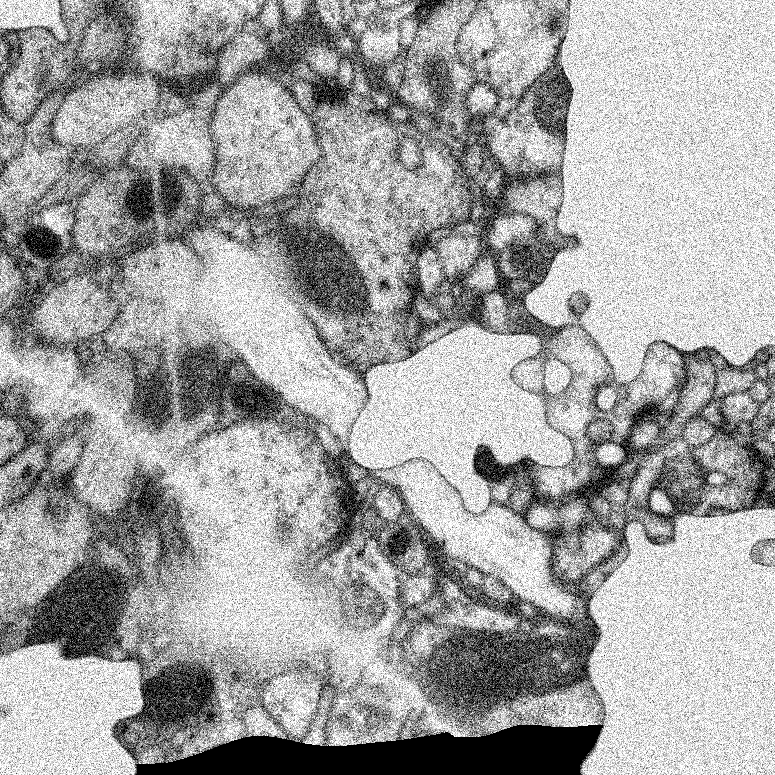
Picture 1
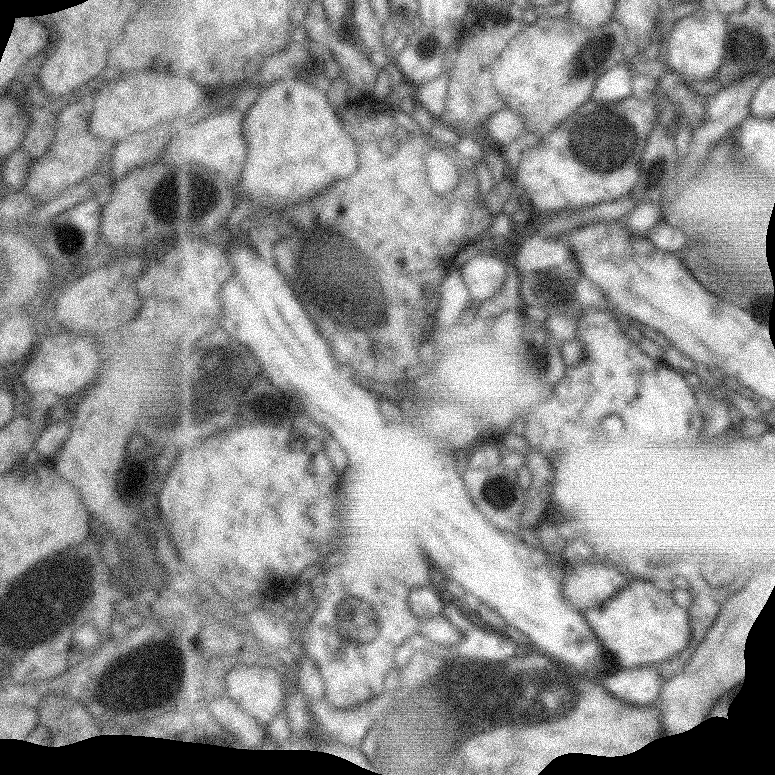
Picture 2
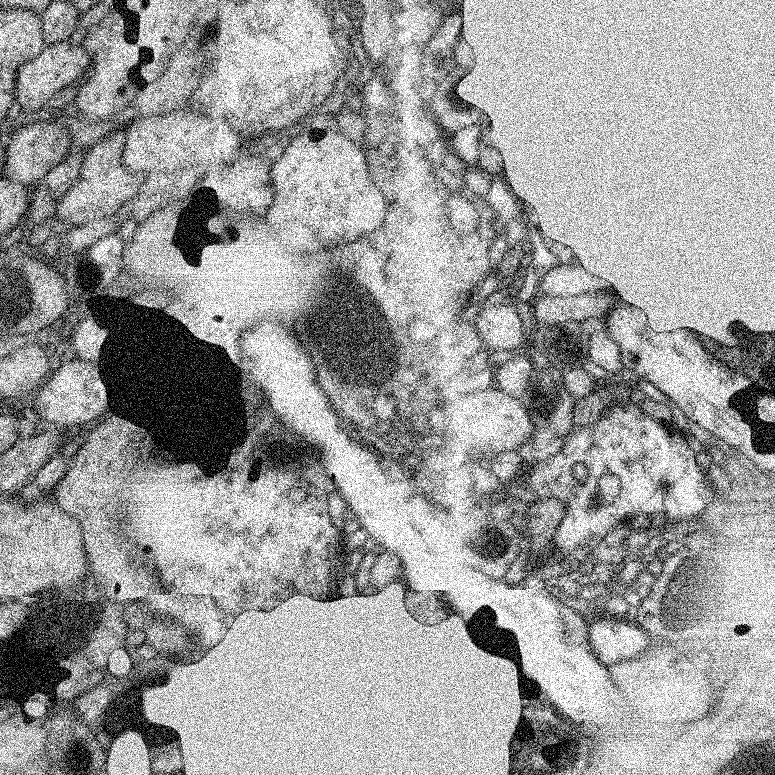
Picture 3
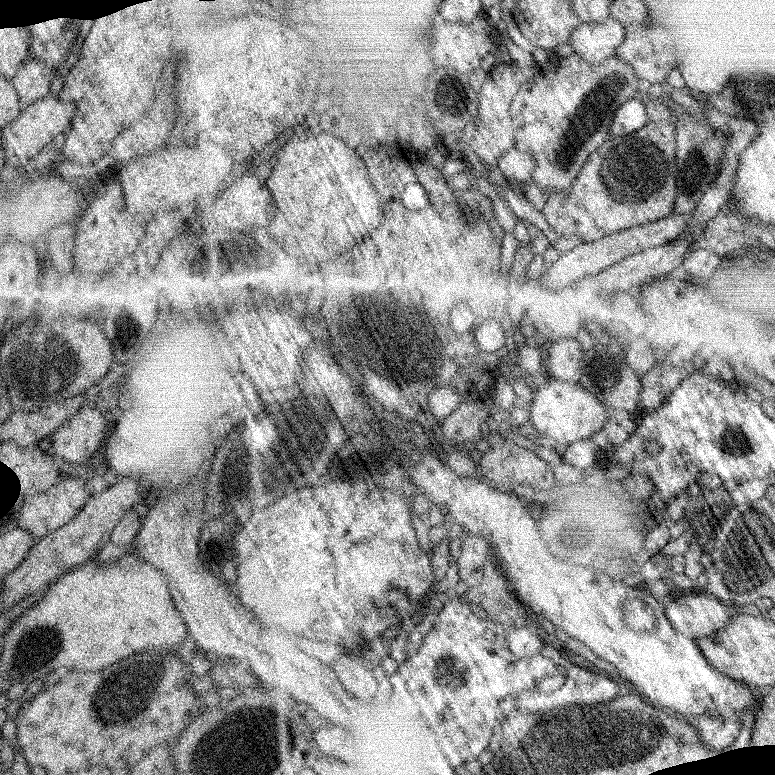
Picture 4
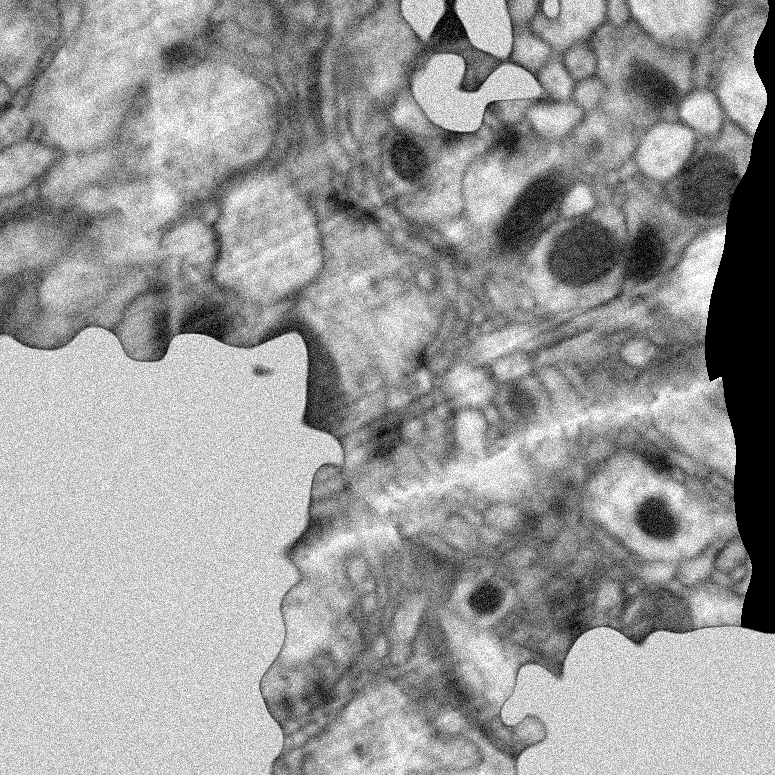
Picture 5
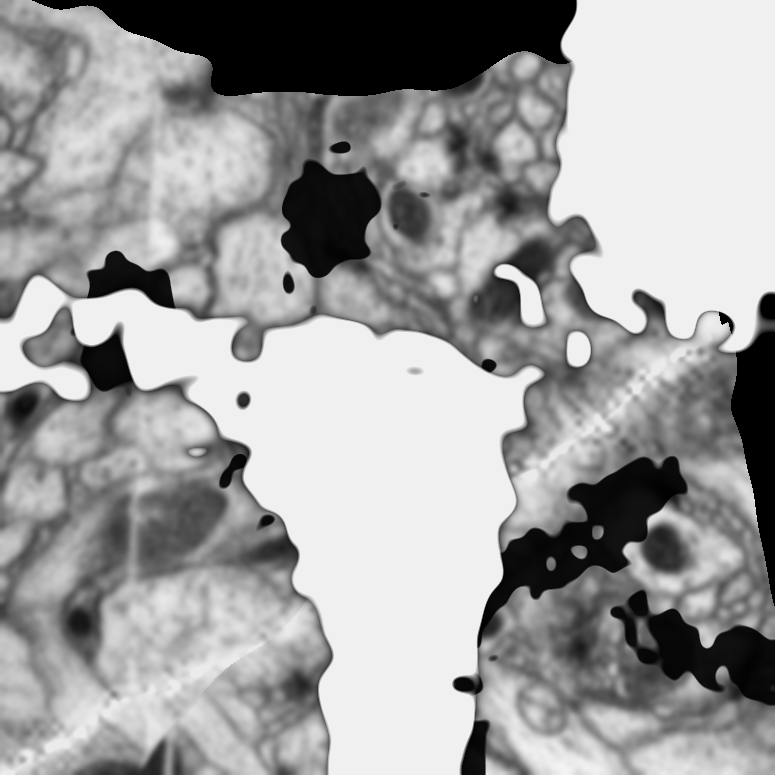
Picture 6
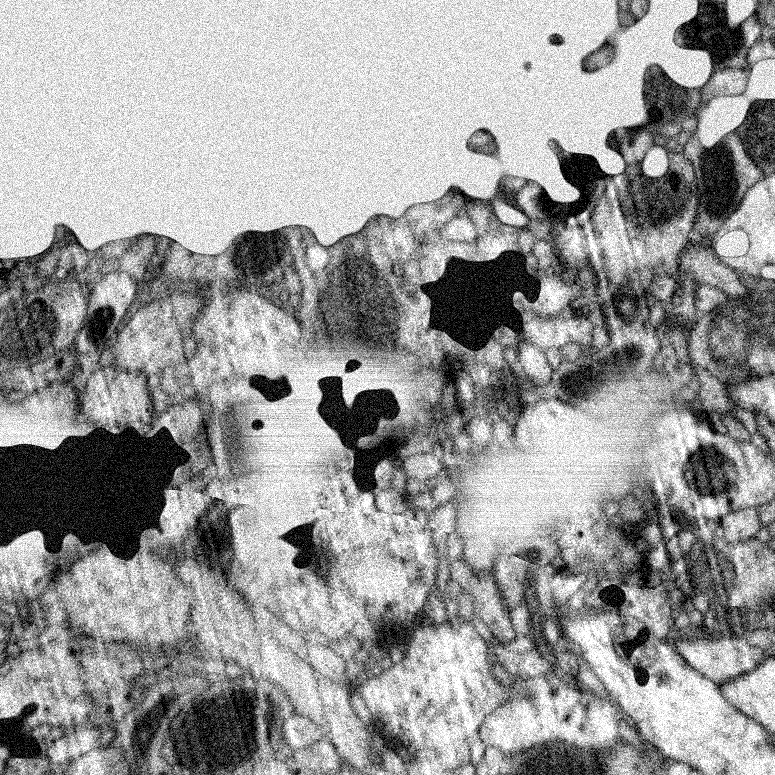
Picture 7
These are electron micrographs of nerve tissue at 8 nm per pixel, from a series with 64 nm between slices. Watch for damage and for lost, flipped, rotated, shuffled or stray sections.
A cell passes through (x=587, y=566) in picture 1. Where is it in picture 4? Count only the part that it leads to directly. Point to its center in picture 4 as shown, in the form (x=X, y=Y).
(x=700, y=616)

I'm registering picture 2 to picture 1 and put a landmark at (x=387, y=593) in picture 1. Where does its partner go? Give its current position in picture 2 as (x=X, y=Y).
(x=381, y=611)

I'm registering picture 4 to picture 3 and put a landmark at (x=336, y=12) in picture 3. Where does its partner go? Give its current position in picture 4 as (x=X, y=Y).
(x=302, y=21)

